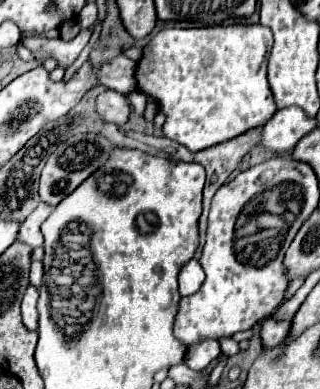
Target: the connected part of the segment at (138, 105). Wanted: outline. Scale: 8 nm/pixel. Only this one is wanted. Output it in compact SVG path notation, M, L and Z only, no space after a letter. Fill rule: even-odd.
M133 89L133 93L129 93L127 95L127 99L129 99L129 103L131 103L131 107L133 107L133 111L135 113L139 113L139 115L143 115L143 109L145 109L145 95L143 93L139 93L137 89Z

